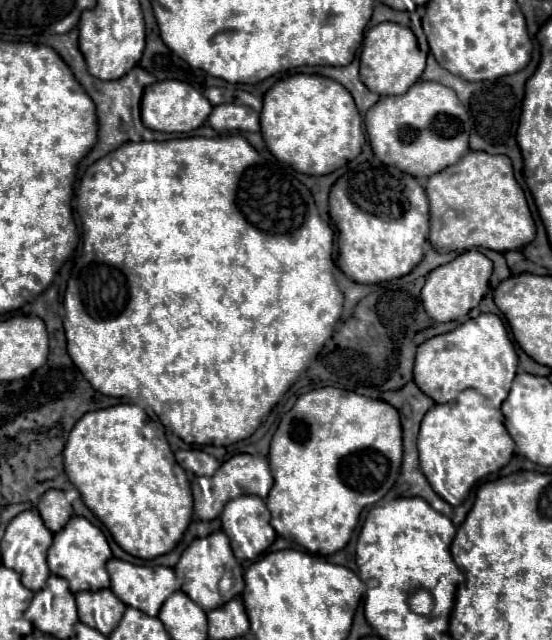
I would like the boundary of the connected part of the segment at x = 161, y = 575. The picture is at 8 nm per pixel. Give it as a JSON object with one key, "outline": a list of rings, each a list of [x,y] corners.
{"outline":[[[109,559],[107,563],[107,571],[111,577],[111,591],[129,607],[137,607],[141,611],[145,611],[147,615],[157,615],[161,605],[165,603],[165,599],[181,589],[181,579],[175,575],[175,571],[171,567],[165,565],[157,565],[157,567],[145,567],[145,565],[133,565],[121,559]]]}

